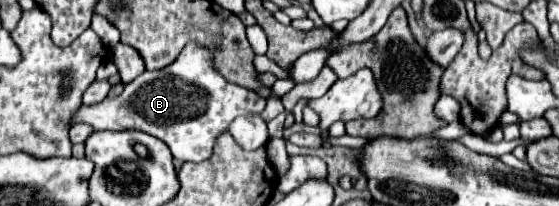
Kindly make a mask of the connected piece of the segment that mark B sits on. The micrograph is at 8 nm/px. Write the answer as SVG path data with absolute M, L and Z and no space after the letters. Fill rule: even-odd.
M190 41L180 57L164 69L144 71L134 81L126 83L124 91L116 97L106 97L94 105L80 105L70 125L86 123L92 129L138 129L168 145L174 159L202 163L212 155L214 139L228 129L240 115L262 113L266 99L250 89L226 81L214 67L212 49L198 41Z

